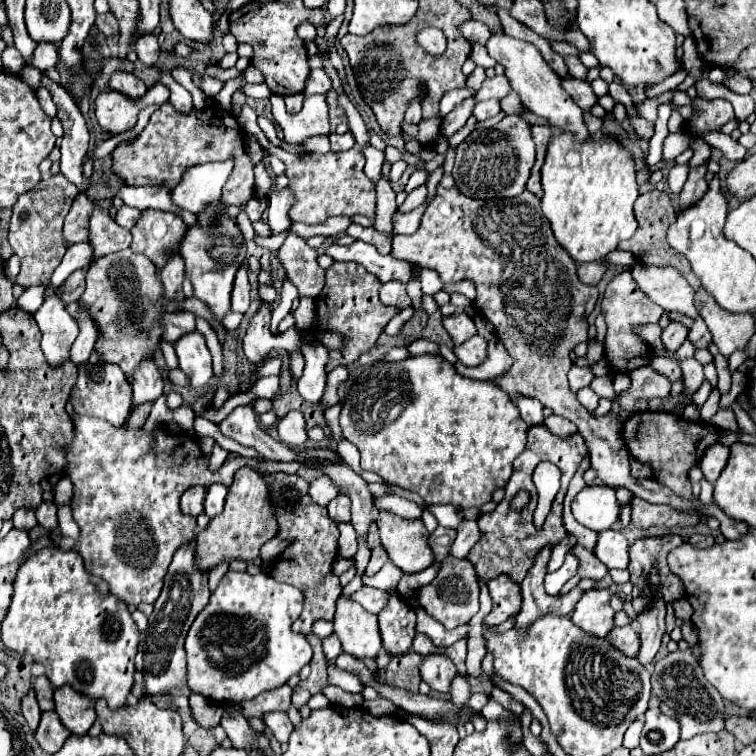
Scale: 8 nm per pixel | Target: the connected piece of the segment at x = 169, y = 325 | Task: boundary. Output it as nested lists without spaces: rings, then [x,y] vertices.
[[[167,313],[165,315],[165,323],[163,323],[163,337],[169,343],[175,343],[177,339],[181,339],[181,335],[187,335],[189,331],[195,329],[195,315],[193,313]]]

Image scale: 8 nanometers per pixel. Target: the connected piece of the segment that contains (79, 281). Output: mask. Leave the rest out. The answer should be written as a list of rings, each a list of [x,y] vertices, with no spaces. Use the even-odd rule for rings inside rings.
[[[79,269],[67,277],[63,287],[57,289],[57,295],[61,295],[61,299],[65,299],[65,303],[71,303],[81,297],[83,289],[85,289],[85,271]]]

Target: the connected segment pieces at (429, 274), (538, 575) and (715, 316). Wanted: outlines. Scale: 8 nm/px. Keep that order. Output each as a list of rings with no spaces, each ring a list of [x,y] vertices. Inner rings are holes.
[[[419,269],[419,277],[421,277],[421,287],[423,287],[423,293],[429,293],[429,295],[435,295],[437,291],[443,289],[443,283],[439,279],[439,275],[435,271],[429,271],[429,269]]]
[[[543,549],[537,555],[535,565],[529,569],[527,577],[521,583],[521,593],[523,593],[523,607],[519,615],[515,617],[515,629],[525,635],[529,629],[529,623],[545,617],[545,615],[571,615],[577,601],[581,599],[583,591],[579,587],[573,587],[571,593],[565,597],[551,597],[543,589],[543,577],[545,577],[545,567],[549,561],[551,549]]]
[[[703,287],[697,289],[694,305],[710,330],[713,343],[725,357],[743,349],[755,334],[755,321],[751,314],[733,315],[731,319],[731,313],[723,311]]]

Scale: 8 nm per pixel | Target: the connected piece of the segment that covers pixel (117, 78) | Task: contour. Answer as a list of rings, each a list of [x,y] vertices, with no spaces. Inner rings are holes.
[[[115,71],[109,79],[109,87],[115,89],[115,91],[121,91],[129,97],[141,97],[145,95],[147,87],[141,79],[137,79],[135,75],[129,73],[129,71]]]

